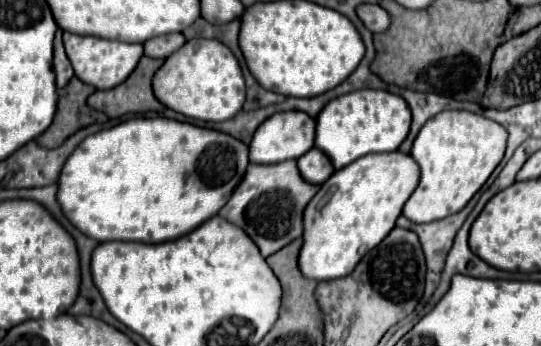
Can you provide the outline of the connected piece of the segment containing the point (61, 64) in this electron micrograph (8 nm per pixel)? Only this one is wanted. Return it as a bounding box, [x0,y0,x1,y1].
[54,31,74,89]

